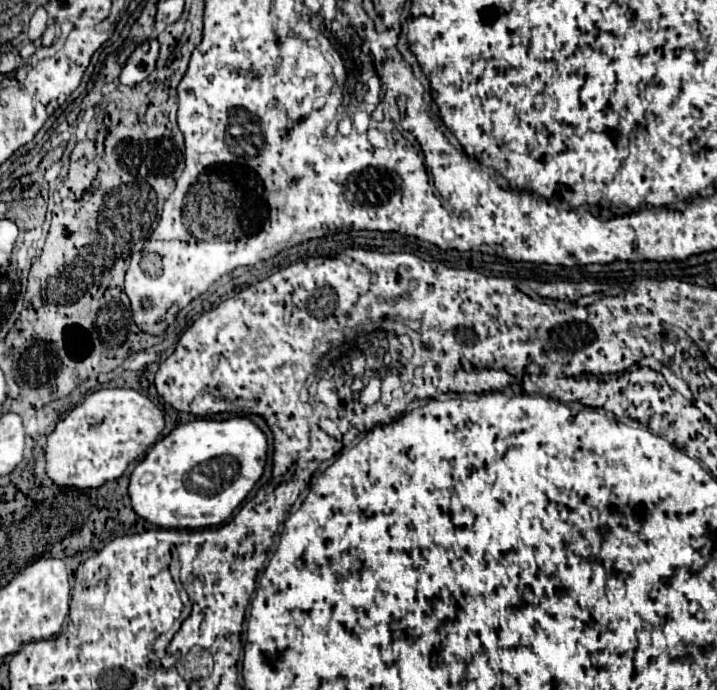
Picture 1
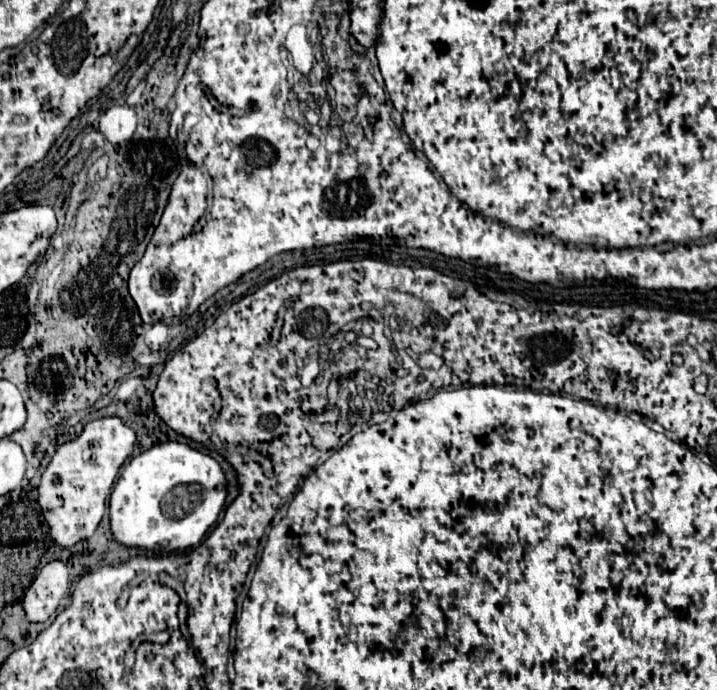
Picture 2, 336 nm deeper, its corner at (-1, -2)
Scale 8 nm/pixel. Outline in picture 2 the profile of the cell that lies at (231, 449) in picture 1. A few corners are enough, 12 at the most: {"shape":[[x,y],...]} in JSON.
{"shape":[[157,444],[123,468],[119,544],[171,552],[217,522],[227,476],[207,452]]}

